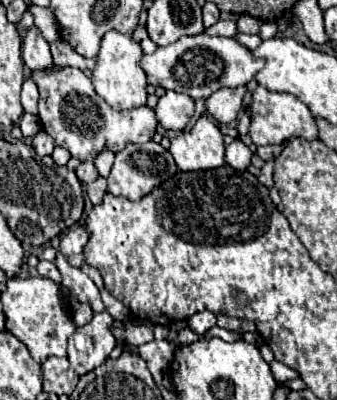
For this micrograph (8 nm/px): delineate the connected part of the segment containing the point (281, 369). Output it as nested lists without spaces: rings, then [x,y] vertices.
[[[272,360],[270,362],[270,370],[272,370],[272,376],[282,384],[282,382],[288,382],[288,380],[294,380],[294,378],[299,377],[298,372],[296,370],[292,370],[292,368],[288,368],[286,364],[282,364],[282,362],[278,362],[278,360]]]

